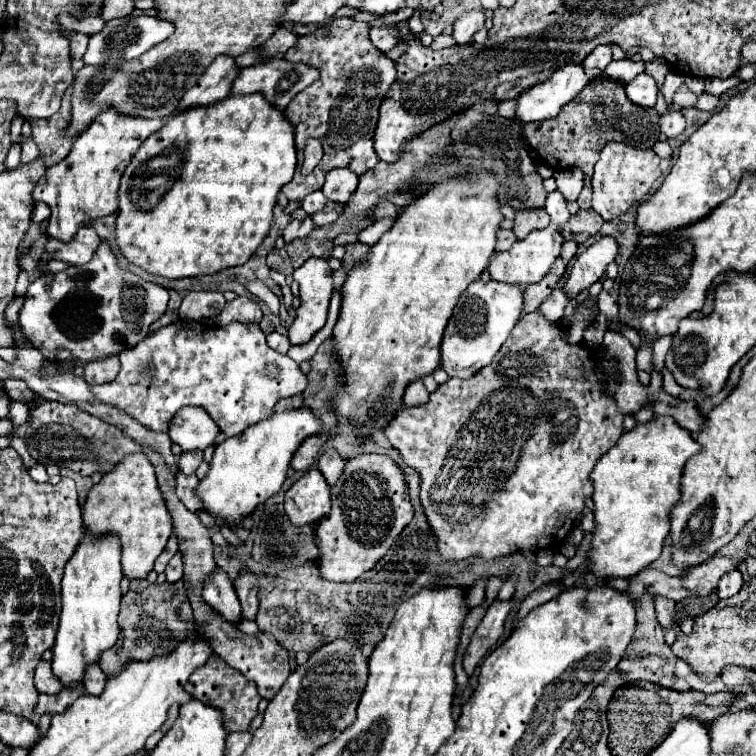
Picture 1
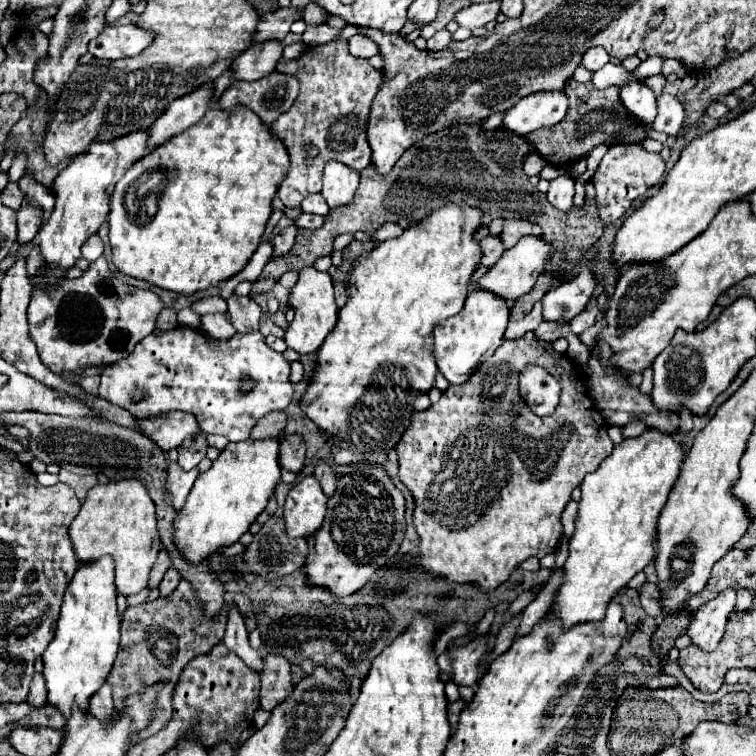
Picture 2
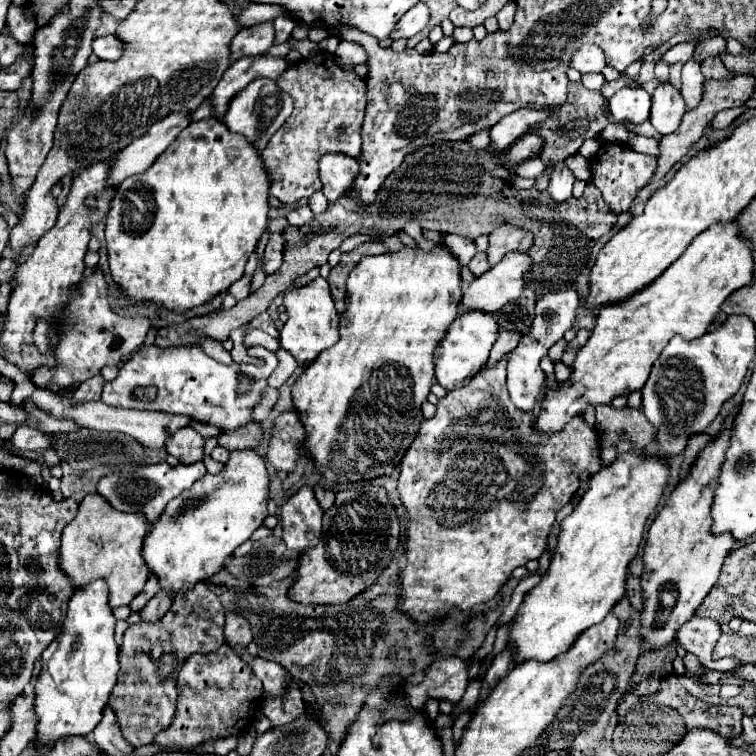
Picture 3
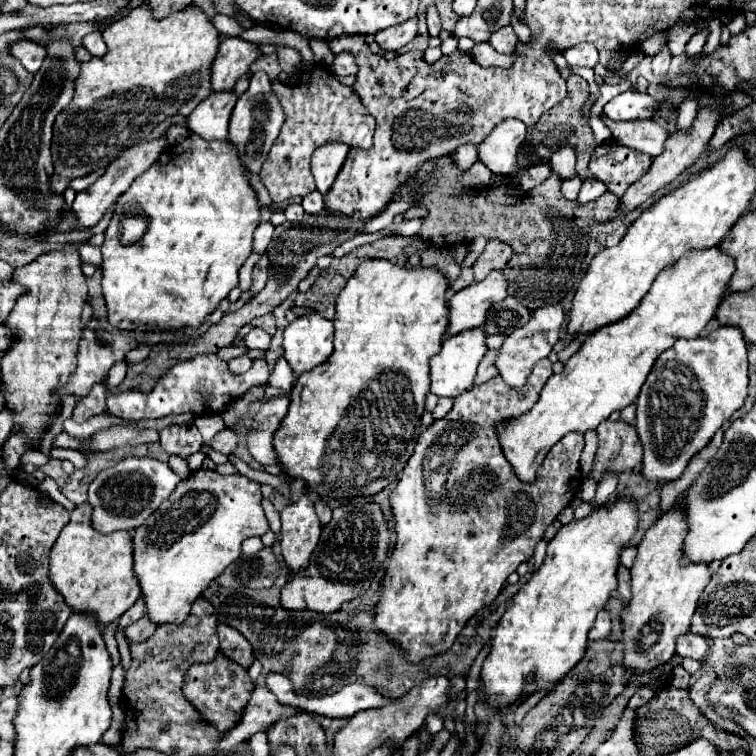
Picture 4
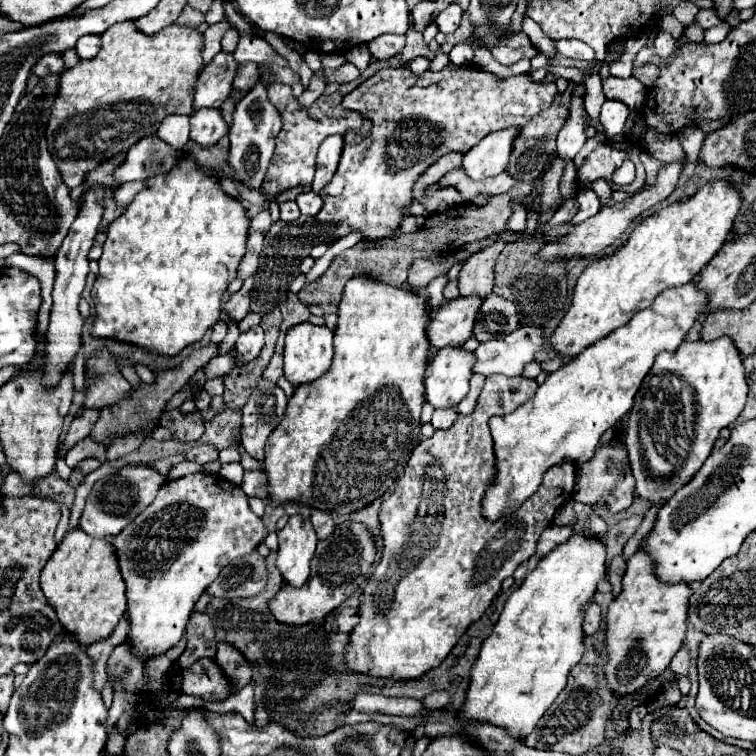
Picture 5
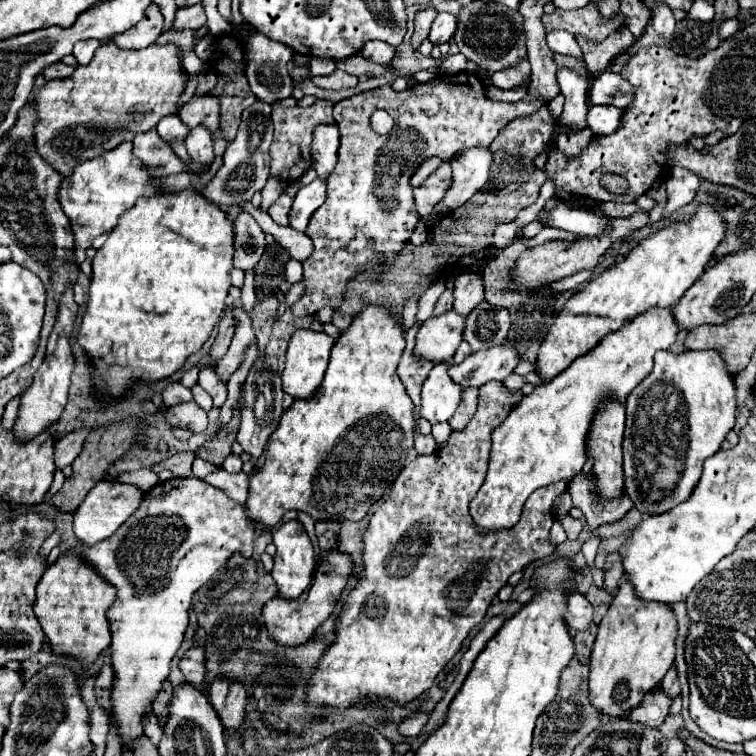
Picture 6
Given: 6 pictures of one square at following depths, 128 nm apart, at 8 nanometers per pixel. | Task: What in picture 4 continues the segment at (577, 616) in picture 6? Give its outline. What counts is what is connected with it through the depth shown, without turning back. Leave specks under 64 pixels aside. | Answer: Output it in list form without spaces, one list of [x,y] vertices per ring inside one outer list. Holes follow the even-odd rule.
[[[602,610],[592,626],[592,630],[588,632],[588,642],[598,642],[598,640],[604,640],[604,636],[608,636],[608,632],[612,630],[612,620],[610,620],[610,614],[608,610]]]

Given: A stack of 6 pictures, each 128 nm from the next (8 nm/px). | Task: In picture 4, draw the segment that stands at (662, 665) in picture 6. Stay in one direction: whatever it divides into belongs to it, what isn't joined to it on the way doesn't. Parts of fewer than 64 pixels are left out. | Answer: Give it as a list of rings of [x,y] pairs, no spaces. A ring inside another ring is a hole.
[[[684,502],[666,510],[644,534],[638,556],[630,568],[632,600],[622,612],[624,666],[630,672],[646,672],[668,662],[676,648],[676,636],[690,630],[698,598],[712,578],[710,564],[682,564],[684,536],[688,534],[688,510]]]

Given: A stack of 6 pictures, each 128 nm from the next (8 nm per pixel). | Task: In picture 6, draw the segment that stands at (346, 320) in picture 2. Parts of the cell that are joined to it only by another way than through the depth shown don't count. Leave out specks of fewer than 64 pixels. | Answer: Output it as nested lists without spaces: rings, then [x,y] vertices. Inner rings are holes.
[[[366,304],[352,324],[336,340],[330,364],[320,388],[312,398],[294,400],[282,414],[276,432],[270,436],[264,456],[258,460],[250,476],[250,494],[246,502],[248,516],[262,522],[264,528],[274,528],[284,512],[302,510],[314,520],[362,520],[370,506],[390,492],[392,482],[408,464],[414,450],[414,402],[410,400],[404,382],[396,374],[398,362],[406,346],[402,320],[390,306]]]

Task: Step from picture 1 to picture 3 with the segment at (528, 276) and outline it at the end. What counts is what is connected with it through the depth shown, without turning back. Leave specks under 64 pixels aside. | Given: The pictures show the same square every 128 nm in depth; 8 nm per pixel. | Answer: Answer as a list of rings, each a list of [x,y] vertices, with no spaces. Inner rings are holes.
[[[558,166],[550,178],[548,184],[548,194],[556,200],[556,202],[564,202],[568,198],[572,198],[572,184],[574,184],[574,176],[568,168]],[[510,252],[504,256],[496,266],[492,266],[488,272],[478,276],[472,284],[464,288],[462,294],[462,306],[460,312],[472,308],[472,310],[484,310],[484,312],[498,312],[504,304],[516,300],[524,290],[524,274],[528,272],[528,266],[532,266],[532,260],[528,252]]]

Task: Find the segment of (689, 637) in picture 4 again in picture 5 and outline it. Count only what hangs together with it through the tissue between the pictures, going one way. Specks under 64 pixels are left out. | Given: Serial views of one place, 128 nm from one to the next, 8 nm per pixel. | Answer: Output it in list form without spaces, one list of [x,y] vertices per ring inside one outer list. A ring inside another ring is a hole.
[[[684,644],[684,646],[676,652],[676,656],[672,658],[672,662],[670,662],[672,672],[674,672],[676,676],[678,676],[678,674],[686,674],[686,672],[688,672],[688,668],[690,668],[690,660],[692,660],[690,650],[688,650],[688,646]]]

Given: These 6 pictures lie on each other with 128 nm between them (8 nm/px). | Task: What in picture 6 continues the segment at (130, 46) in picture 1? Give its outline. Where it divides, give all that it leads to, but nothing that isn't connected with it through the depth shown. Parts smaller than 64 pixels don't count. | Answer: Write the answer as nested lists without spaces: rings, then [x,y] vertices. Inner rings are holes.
[[[82,40],[82,42],[76,42],[72,54],[76,56],[78,64],[88,64],[98,46],[100,46],[100,40]]]

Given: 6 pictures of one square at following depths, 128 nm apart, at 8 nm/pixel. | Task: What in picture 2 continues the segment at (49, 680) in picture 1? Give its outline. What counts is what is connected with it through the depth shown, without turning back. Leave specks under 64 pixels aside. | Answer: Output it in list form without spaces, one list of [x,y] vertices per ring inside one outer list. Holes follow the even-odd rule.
[[[36,672],[34,680],[30,684],[30,696],[28,696],[26,702],[32,704],[32,706],[42,706],[42,704],[46,704],[46,698],[48,698],[48,690],[46,690],[46,684],[44,684],[44,674]]]

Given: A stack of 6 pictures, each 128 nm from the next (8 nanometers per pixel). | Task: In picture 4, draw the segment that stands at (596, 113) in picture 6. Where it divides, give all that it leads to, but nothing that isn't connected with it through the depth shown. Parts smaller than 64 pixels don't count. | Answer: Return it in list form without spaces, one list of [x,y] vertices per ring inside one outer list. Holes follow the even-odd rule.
[[[628,90],[618,94],[616,98],[612,98],[606,106],[604,106],[604,114],[610,120],[644,120],[644,118],[652,118],[652,112],[656,108],[656,100],[648,94],[636,92],[636,90]]]

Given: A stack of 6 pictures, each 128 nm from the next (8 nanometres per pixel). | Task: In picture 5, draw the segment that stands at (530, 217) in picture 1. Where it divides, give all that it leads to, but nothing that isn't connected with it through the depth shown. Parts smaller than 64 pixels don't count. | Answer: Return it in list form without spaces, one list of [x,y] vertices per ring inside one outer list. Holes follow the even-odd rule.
[[[498,242],[498,244],[492,244],[488,248],[484,248],[482,252],[476,252],[472,254],[462,270],[460,270],[460,296],[470,296],[470,294],[478,294],[478,296],[488,296],[492,292],[492,286],[494,286],[494,266],[496,266],[496,260],[502,252],[504,244]]]

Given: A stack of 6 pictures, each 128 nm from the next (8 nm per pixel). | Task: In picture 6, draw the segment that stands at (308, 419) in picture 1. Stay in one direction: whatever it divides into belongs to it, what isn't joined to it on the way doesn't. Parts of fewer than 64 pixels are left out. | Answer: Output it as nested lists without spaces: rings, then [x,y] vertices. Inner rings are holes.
[[[172,478],[154,486],[146,492],[140,508],[104,542],[86,548],[82,556],[110,582],[116,586],[118,596],[108,610],[112,628],[112,666],[116,680],[112,684],[114,706],[112,712],[118,722],[120,744],[132,740],[142,732],[140,718],[152,706],[162,682],[168,678],[170,660],[178,652],[184,632],[188,628],[188,610],[192,596],[222,568],[232,554],[252,556],[256,538],[256,524],[248,518],[246,508],[230,500],[220,488],[206,484],[200,478]]]

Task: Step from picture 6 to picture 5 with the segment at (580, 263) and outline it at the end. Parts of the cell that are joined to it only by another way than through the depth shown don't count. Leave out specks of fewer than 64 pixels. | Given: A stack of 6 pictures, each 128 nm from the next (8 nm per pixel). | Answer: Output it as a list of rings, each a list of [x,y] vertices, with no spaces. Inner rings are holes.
[[[684,158],[684,160],[678,160],[676,164],[662,164],[662,168],[660,168],[660,172],[658,172],[658,176],[656,176],[656,184],[654,184],[654,186],[648,186],[648,188],[640,190],[638,194],[634,192],[634,194],[628,196],[626,200],[614,202],[612,206],[602,206],[596,216],[592,216],[592,218],[588,218],[586,222],[574,226],[574,230],[572,230],[566,238],[562,236],[562,238],[558,238],[558,240],[554,240],[554,242],[548,242],[548,244],[538,252],[538,256],[544,258],[544,260],[572,258],[572,256],[592,256],[592,254],[598,254],[602,248],[614,244],[636,216],[640,216],[644,210],[652,208],[654,204],[658,204],[660,200],[668,198],[668,196],[674,192],[676,184],[678,184],[678,178],[680,178],[680,174],[682,174],[682,168],[686,166],[686,162],[688,162],[688,160]]]

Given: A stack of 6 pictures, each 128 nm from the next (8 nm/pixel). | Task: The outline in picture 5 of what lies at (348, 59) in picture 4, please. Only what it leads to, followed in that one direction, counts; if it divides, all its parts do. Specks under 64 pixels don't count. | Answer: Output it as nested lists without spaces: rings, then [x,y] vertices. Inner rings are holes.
[[[344,62],[340,68],[336,68],[336,70],[332,72],[330,80],[332,80],[332,82],[340,82],[340,84],[344,84],[344,82],[352,82],[352,80],[356,80],[358,76],[360,76],[360,70],[358,70],[352,62]]]

